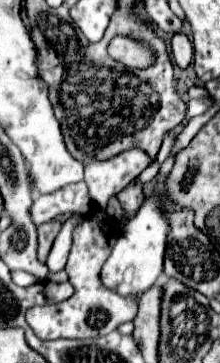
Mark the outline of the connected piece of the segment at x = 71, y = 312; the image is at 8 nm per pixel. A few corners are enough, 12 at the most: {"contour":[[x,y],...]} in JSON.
{"contour":[[92,211],[74,229],[74,295],[32,307],[40,339],[88,339],[132,321],[138,299],[100,283],[112,247]]}

